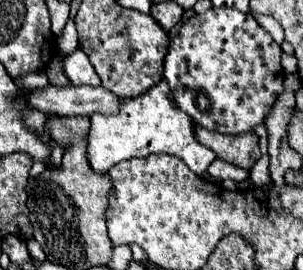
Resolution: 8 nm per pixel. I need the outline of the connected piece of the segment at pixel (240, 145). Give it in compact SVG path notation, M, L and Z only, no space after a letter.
M195 124L195 138L211 148L217 158L231 162L235 166L241 166L249 170L259 158L259 140L255 132L245 132L245 134L219 134L211 130L203 130L203 126Z

